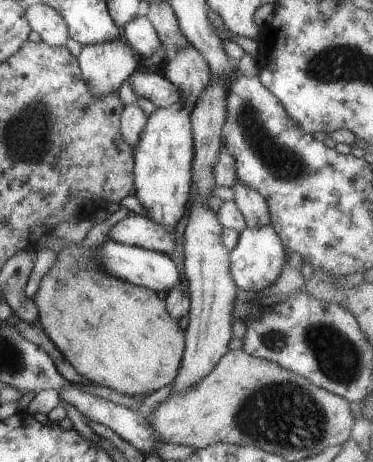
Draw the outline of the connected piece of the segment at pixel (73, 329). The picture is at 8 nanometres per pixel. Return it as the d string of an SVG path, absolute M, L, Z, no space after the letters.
M75 245L58 252L58 259L41 279L33 298L43 330L69 364L99 387L109 387L134 397L169 387L179 372L186 347L185 331L179 327L179 320L169 314L166 302L154 290L103 274L96 260L98 247Z

